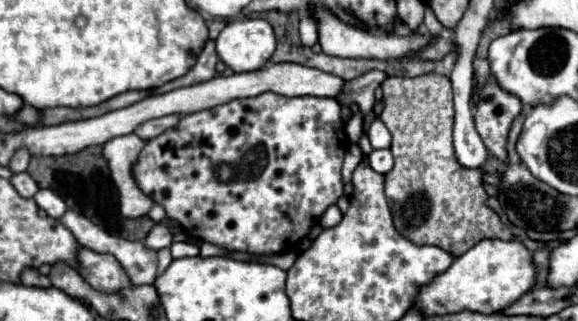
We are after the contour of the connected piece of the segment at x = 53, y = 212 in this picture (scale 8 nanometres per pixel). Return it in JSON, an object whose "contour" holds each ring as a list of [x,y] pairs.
{"contour":[[[40,189],[36,195],[34,195],[34,201],[40,209],[44,209],[50,217],[54,219],[60,219],[66,211],[66,203],[60,199],[60,195],[56,195],[52,189]]]}

